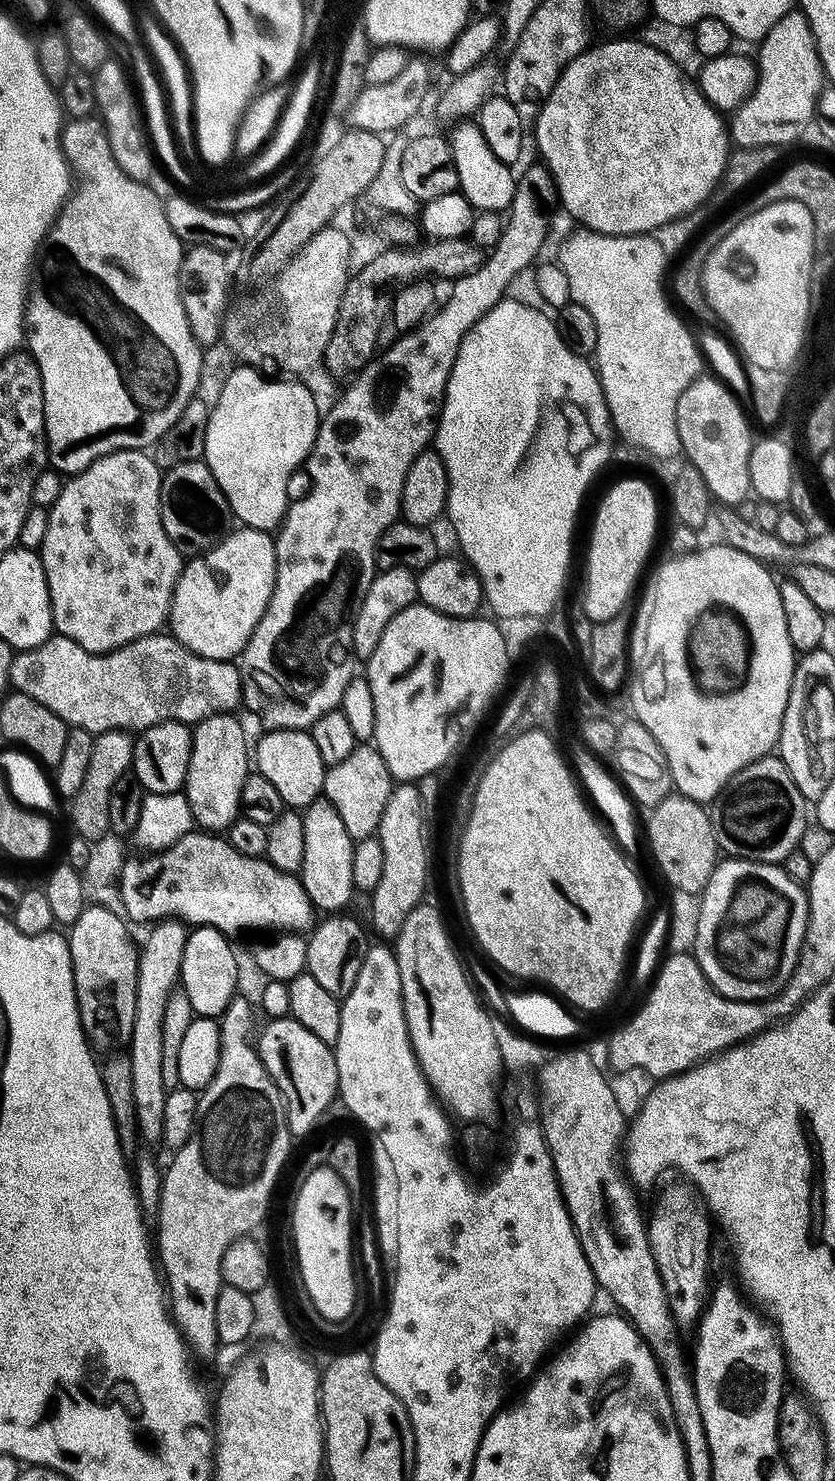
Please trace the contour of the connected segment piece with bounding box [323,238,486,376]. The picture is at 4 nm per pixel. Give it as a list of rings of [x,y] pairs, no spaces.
[[[464,238],[447,242],[428,242],[425,248],[416,247],[388,246],[382,256],[369,259],[364,268],[359,272],[357,269],[357,272],[351,275],[324,354],[323,367],[332,375],[353,375],[373,359],[377,351],[376,342],[380,328],[391,313],[397,292],[417,280],[433,276],[431,272],[436,276],[444,276],[449,272],[452,278],[459,278],[480,267],[486,259],[485,253],[476,244]]]

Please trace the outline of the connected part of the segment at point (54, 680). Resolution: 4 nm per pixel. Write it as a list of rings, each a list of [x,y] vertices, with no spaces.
[[[53,634],[38,646],[17,651],[8,670],[8,679],[15,691],[30,694],[34,702],[42,702],[46,710],[54,710],[54,714],[71,727],[93,734],[115,728],[143,730],[167,720],[195,726],[215,712],[232,712],[242,704],[240,670],[235,663],[202,658],[179,644],[171,634],[143,636],[112,652],[82,650],[78,642]]]

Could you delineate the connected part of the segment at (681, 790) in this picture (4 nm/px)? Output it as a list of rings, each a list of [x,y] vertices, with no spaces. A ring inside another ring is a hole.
[[[720,543],[712,547],[700,546],[695,552],[668,558],[668,561],[657,570],[656,581],[652,584],[652,605],[648,608],[648,621],[644,624],[644,653],[640,656],[640,669],[637,672],[635,669],[634,679],[631,681],[631,715],[639,724],[646,726],[646,730],[654,734],[658,746],[662,746],[664,757],[668,759],[668,769],[675,791],[679,795],[689,796],[691,800],[715,800],[731,776],[738,774],[738,770],[742,770],[758,757],[769,755],[776,747],[798,653],[790,642],[790,630],[786,630],[786,614],[782,614],[780,584],[767,570],[769,569],[763,563],[750,554],[744,554],[728,544]]]

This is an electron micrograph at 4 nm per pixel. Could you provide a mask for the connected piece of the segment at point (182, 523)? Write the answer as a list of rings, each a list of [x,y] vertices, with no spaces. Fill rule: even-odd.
[[[203,459],[182,462],[167,469],[160,481],[160,521],[174,546],[185,557],[209,552],[234,528],[234,517],[222,486],[214,478],[210,466]]]

